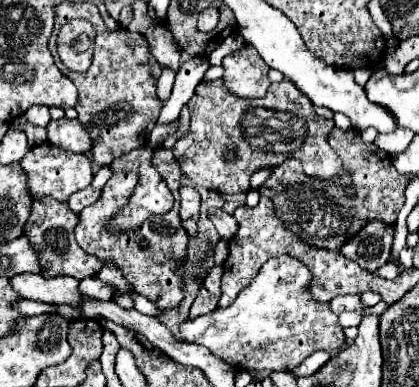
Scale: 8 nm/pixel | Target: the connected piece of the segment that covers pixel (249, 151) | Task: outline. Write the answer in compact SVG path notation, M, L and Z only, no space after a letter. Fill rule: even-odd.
M222 79L200 83L194 97L188 101L188 107L192 113L190 131L174 145L172 151L182 173L198 187L218 189L222 193L248 193L252 173L268 165L280 165L292 157L302 161L308 177L334 181L342 189L352 185L350 171L340 163L338 155L326 141L334 121L318 117L310 99L300 95L288 79L272 83L262 99L240 99L222 91ZM228 145L236 147L238 157L234 161L224 161L222 153Z

